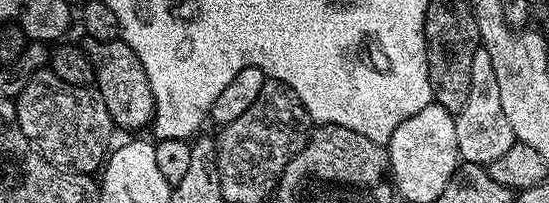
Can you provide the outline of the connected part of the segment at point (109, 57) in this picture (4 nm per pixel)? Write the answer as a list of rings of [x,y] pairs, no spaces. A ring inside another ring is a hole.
[[[119,38],[116,40],[87,39],[84,51],[90,64],[94,67],[94,84],[96,91],[102,96],[104,106],[108,106],[108,114],[114,119],[115,125],[127,130],[142,128],[154,119],[154,99],[152,86],[148,82],[148,74],[130,49],[127,41]]]

